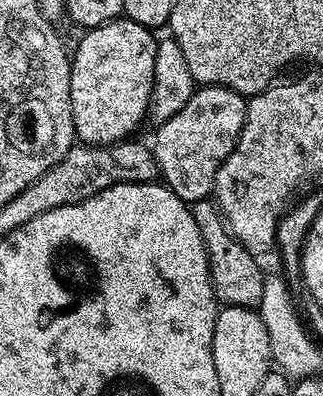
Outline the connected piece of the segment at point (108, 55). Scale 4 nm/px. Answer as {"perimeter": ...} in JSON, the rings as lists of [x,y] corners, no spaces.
{"perimeter":[[[119,18],[109,20],[81,33],[78,49],[73,49],[70,62],[70,106],[75,137],[83,144],[114,144],[118,140],[133,137],[134,132],[147,119],[150,111],[150,95],[154,85],[154,63],[158,40],[149,28],[136,22]]]}

